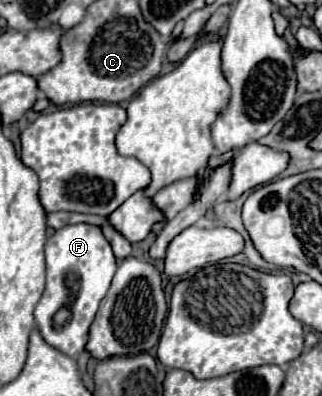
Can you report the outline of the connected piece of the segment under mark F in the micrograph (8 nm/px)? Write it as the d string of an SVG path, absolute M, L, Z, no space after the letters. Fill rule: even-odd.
M88 223L66 225L46 241L46 289L36 305L34 317L48 345L70 357L86 349L90 325L96 317L100 301L106 297L110 289L116 267L118 265L110 243L102 235L102 231L98 231L98 227L94 225ZM60 307L72 309L70 319L62 327L54 325L54 315Z

